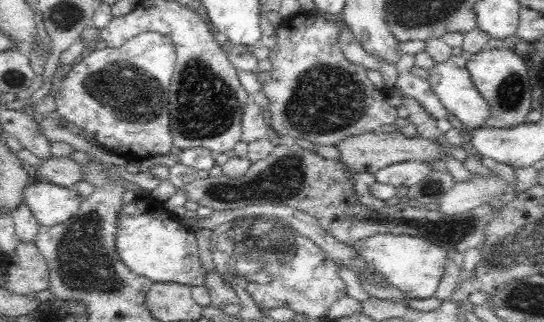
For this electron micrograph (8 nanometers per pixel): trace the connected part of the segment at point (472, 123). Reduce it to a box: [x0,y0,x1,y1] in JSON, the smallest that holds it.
[429,56,492,130]

